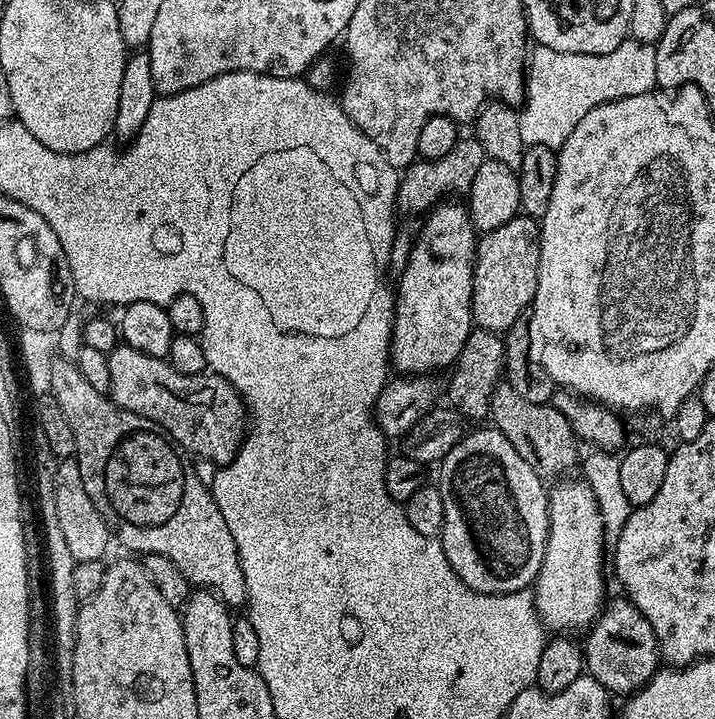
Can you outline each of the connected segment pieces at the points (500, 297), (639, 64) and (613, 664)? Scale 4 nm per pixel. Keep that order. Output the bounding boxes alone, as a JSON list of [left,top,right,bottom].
[[472,214,540,333],[519,38,657,149],[583,598,662,698]]

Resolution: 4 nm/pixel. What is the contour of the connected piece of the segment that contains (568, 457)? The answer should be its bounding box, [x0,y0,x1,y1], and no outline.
[488,382,578,478]

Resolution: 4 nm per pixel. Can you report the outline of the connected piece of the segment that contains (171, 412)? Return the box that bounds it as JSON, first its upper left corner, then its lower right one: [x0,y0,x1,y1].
[107,342,250,466]

